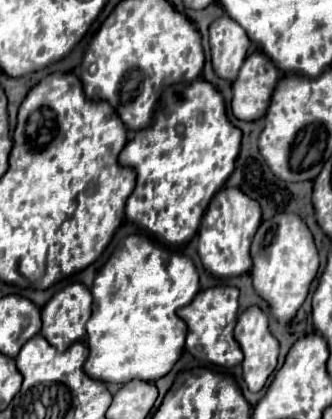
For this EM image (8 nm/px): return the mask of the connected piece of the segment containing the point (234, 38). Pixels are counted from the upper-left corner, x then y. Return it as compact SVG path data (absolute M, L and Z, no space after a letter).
M220 16L210 24L210 52L212 52L212 66L214 72L234 82L238 70L246 58L250 40L246 32L232 20L230 16Z

